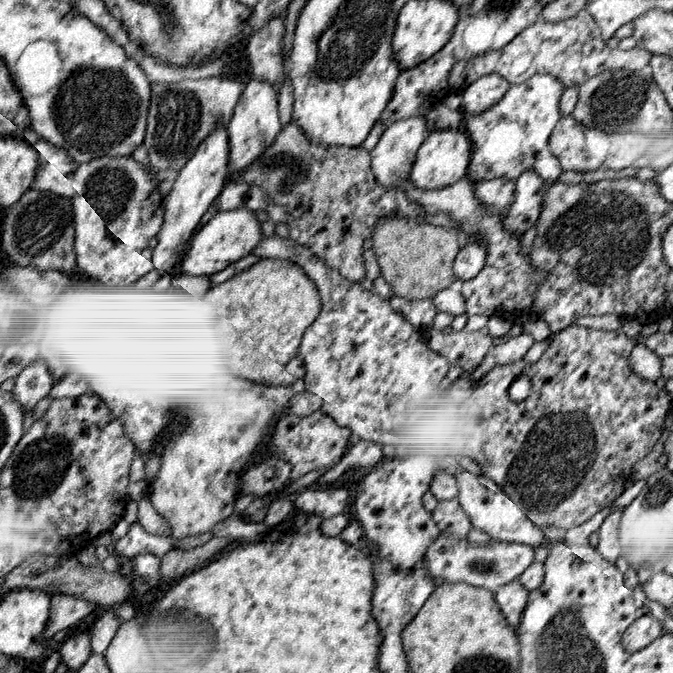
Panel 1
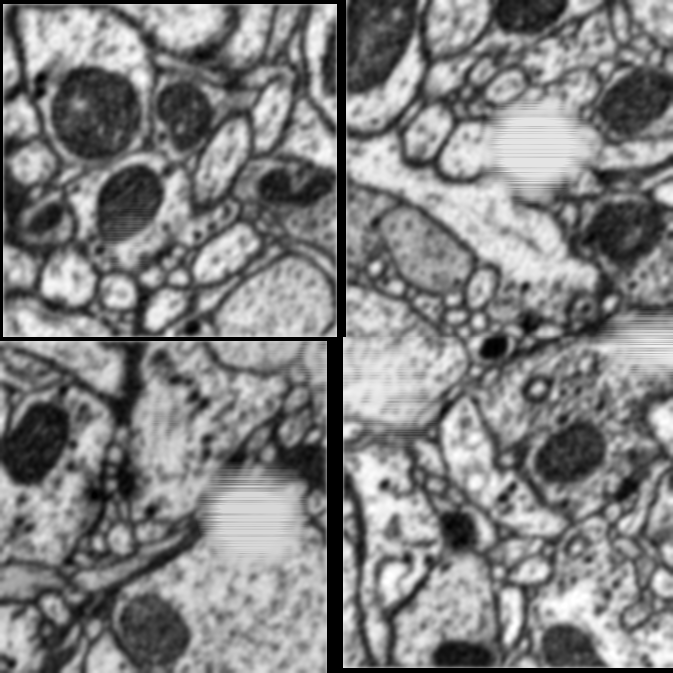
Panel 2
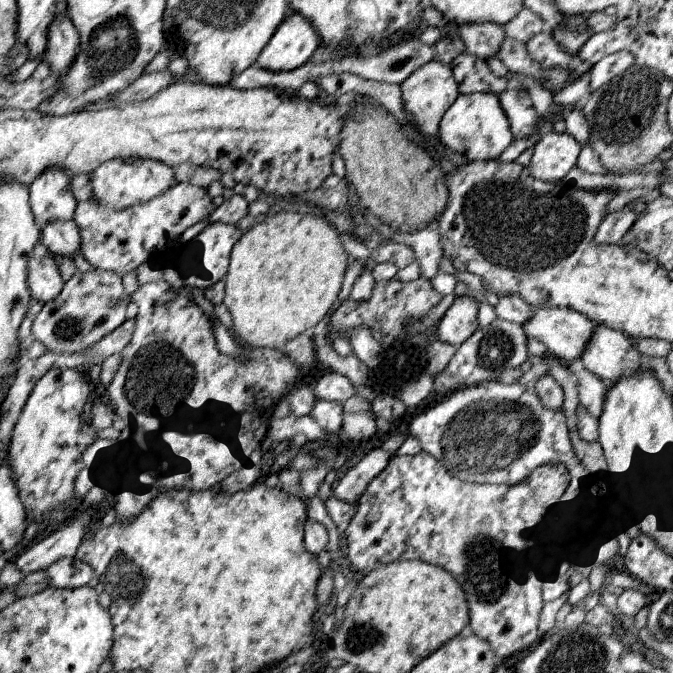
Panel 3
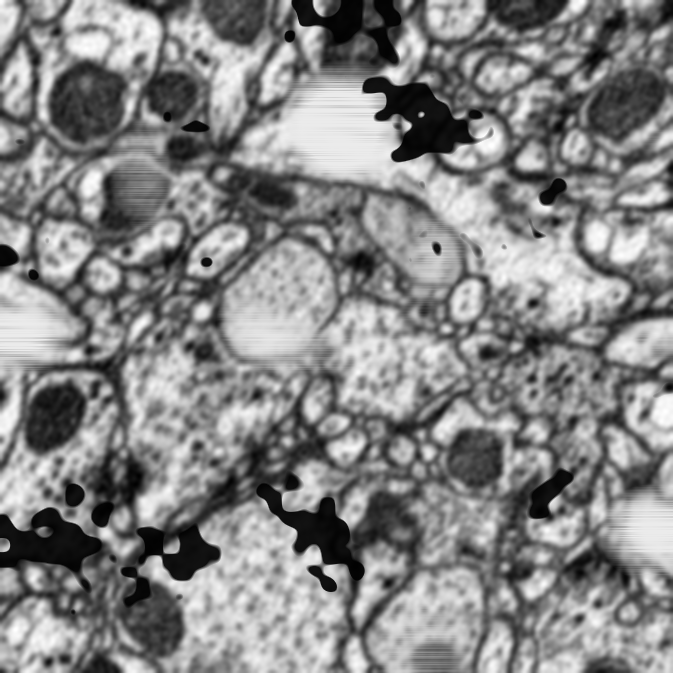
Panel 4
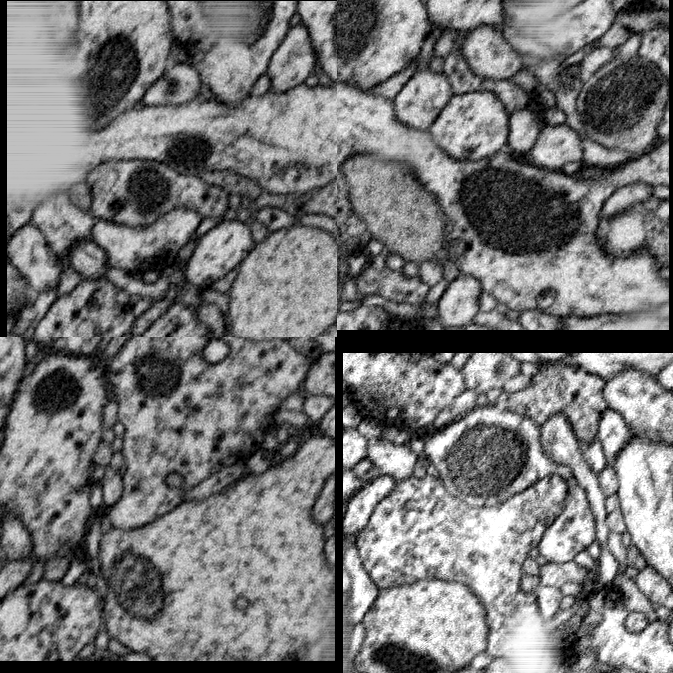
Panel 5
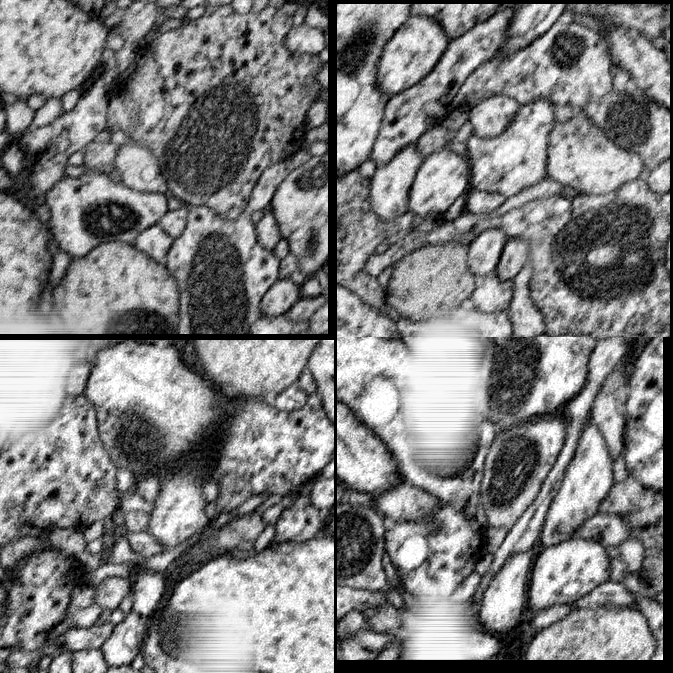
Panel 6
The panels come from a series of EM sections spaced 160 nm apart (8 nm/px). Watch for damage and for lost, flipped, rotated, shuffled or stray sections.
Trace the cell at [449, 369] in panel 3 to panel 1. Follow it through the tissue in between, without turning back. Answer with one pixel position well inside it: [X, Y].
[465, 349]

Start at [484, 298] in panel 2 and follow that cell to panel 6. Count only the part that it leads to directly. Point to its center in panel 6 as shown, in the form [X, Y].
[484, 253]

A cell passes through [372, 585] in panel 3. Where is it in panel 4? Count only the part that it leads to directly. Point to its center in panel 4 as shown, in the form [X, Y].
[432, 628]

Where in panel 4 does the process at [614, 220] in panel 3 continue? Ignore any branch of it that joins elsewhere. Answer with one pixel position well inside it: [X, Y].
[659, 193]

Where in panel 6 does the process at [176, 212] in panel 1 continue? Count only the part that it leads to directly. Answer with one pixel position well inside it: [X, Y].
[502, 605]

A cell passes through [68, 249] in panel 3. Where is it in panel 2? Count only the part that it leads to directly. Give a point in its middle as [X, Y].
[120, 293]

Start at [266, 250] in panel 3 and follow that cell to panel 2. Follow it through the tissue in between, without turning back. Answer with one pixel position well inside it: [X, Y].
[272, 322]

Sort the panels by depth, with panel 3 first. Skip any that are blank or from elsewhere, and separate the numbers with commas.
3, 5, 4, 2, 1, 6

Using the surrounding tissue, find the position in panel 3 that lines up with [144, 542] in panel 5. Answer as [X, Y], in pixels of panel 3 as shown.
[146, 555]

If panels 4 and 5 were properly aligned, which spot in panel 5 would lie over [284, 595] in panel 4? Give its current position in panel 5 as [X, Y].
[282, 582]

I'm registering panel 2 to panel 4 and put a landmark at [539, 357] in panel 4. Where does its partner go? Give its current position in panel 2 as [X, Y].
[545, 352]

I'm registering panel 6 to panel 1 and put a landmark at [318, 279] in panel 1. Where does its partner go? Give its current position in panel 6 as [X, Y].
[653, 609]

